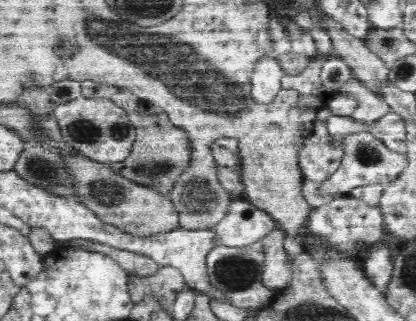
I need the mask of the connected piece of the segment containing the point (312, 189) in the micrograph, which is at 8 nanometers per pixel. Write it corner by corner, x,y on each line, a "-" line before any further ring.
322,109
318,112
318,117
315,119
315,123
312,127
312,134
310,134
302,148
298,151
298,164
303,176
303,188
302,194
312,207
320,206
330,202
334,197
348,196
346,192
340,192
340,194
328,194
328,196
322,196
319,194
319,186
323,184
331,174
337,171
340,166
342,157
344,156
344,149
342,146
337,146
333,140
332,135
329,134
328,125
326,125
326,117
330,115
329,110

